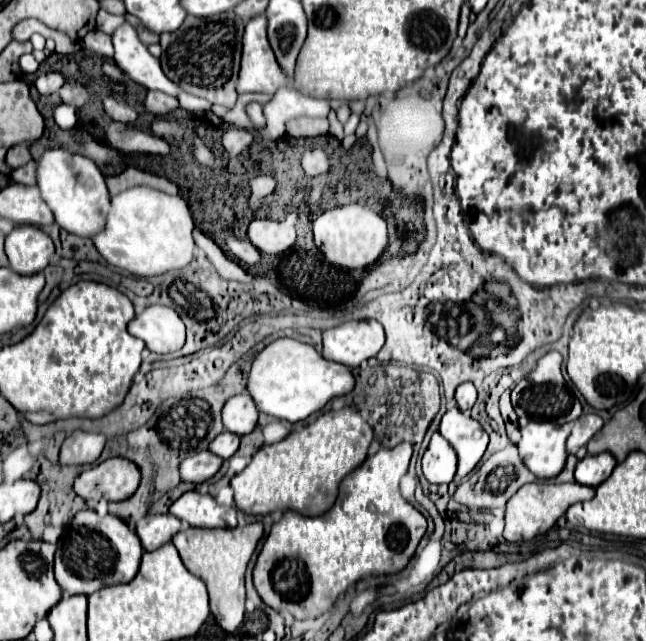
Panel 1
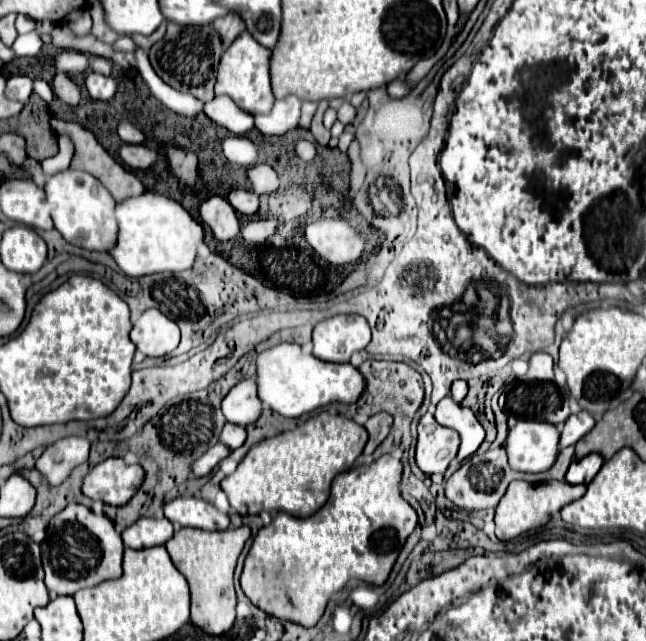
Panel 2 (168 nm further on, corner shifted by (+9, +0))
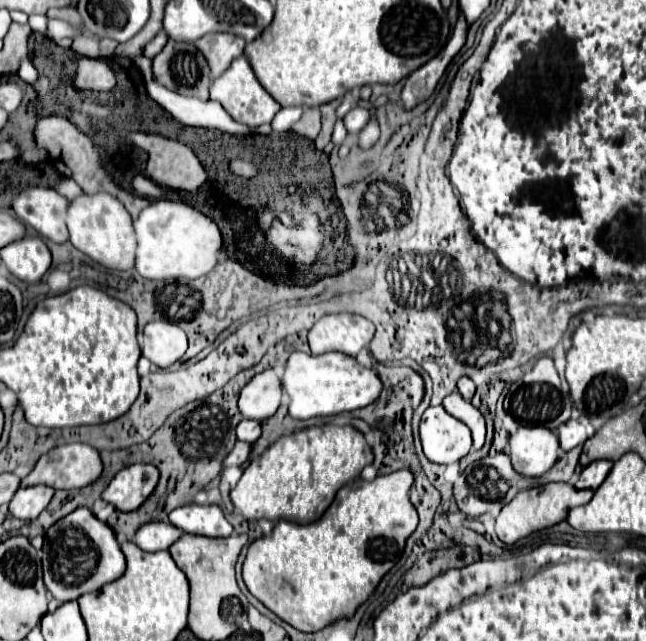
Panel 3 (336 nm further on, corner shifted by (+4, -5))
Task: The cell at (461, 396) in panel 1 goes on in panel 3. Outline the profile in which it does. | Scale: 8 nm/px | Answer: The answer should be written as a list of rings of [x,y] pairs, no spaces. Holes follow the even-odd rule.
[[[468,376],[460,378],[458,380],[458,392],[462,394],[464,400],[472,400],[472,396],[474,396],[474,382]]]

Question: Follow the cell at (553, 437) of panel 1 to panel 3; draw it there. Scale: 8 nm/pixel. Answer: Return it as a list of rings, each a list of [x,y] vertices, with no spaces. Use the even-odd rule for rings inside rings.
[[[522,426],[510,436],[510,458],[516,472],[538,478],[558,460],[560,444],[552,430],[544,426]]]

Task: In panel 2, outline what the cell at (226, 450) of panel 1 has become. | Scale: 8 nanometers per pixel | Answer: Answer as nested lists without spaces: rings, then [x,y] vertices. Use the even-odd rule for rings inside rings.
[[[225,423],[219,441],[221,441],[225,447],[229,447],[229,449],[233,451],[233,449],[237,449],[237,447],[243,445],[245,435],[247,435],[247,433],[245,433],[243,427],[237,427],[237,425],[233,425],[233,423]]]

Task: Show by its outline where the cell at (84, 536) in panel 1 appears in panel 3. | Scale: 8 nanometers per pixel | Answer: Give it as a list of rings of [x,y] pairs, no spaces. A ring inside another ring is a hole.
[[[76,508],[62,520],[58,520],[54,526],[46,530],[44,536],[44,546],[42,546],[42,570],[44,570],[44,584],[48,592],[58,600],[58,602],[70,602],[78,600],[86,592],[96,592],[104,584],[114,582],[118,576],[124,574],[126,570],[126,560],[124,554],[116,542],[114,532],[108,528],[108,524],[100,522],[88,508]]]

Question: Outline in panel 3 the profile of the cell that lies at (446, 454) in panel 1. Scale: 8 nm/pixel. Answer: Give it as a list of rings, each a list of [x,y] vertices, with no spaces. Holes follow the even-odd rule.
[[[430,406],[420,422],[424,454],[434,464],[452,464],[464,458],[472,448],[470,430],[450,416],[444,406]]]

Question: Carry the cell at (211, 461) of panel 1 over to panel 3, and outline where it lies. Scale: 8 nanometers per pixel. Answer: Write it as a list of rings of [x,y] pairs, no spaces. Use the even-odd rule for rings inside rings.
[[[238,442],[236,446],[234,446],[234,450],[226,456],[226,460],[224,460],[224,464],[226,466],[230,466],[230,464],[244,464],[246,460],[248,460],[248,456],[250,456],[250,450],[252,450],[252,444],[244,444],[244,442]]]

